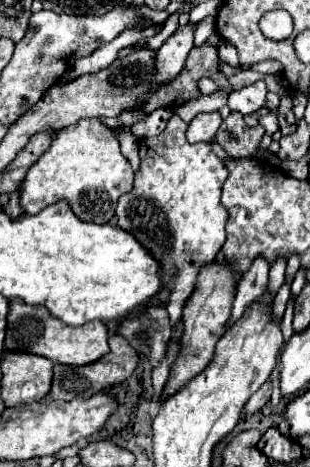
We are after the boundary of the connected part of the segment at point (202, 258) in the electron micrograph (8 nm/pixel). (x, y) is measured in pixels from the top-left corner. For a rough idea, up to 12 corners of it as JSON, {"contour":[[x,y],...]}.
{"contour":[[173,115],[139,143],[119,227],[159,263],[175,329],[225,243],[229,177]]}

